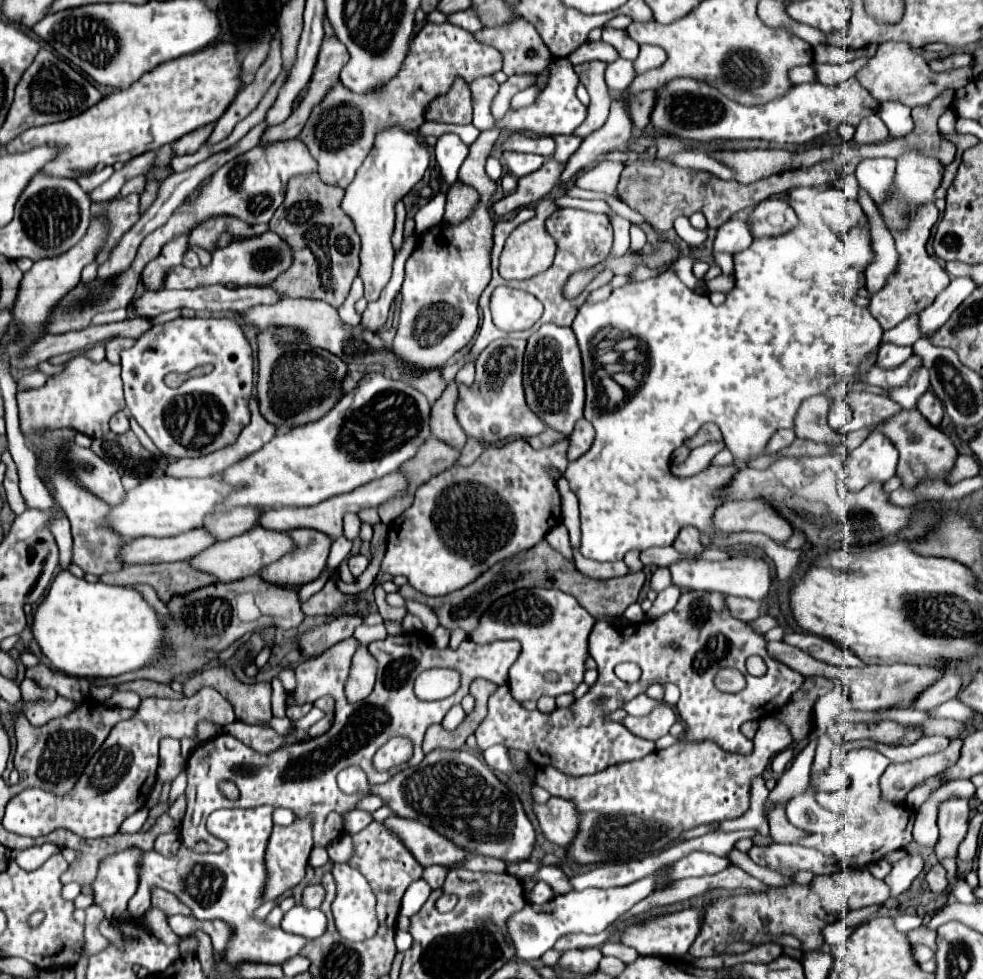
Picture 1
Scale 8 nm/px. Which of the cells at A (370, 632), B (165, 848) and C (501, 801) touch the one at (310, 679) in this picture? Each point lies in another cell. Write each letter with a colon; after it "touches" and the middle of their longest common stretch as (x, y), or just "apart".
A: touches (377, 640)
B: touches (179, 839)
C: touches (366, 776)

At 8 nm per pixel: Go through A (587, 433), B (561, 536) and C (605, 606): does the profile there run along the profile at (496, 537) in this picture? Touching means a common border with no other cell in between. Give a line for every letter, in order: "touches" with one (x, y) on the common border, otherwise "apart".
A: touches (568, 447)
B: touches (551, 528)
C: touches (473, 580)

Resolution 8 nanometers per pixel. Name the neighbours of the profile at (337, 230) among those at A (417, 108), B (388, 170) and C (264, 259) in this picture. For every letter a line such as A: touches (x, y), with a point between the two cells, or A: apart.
A: touches (328, 183)
B: touches (354, 228)
C: touches (291, 256)

